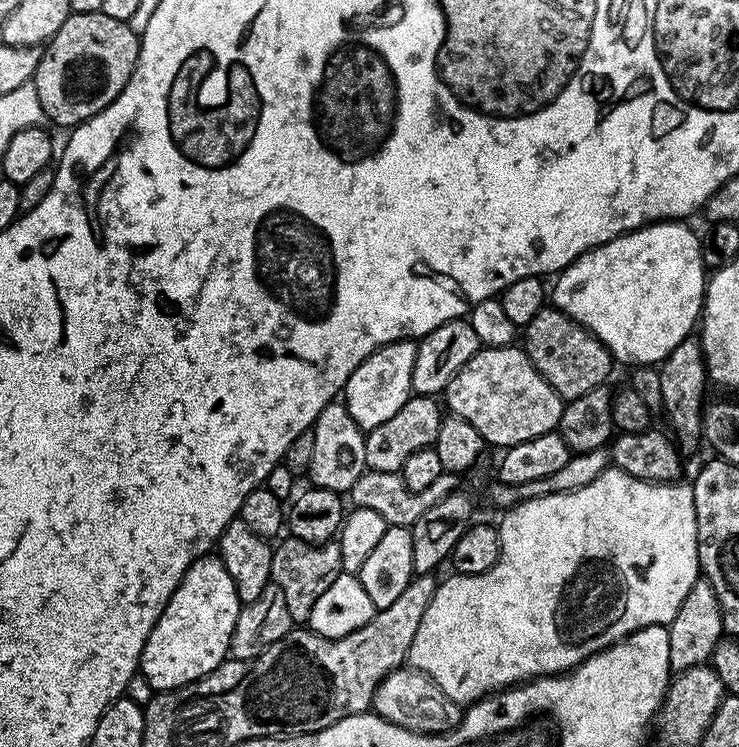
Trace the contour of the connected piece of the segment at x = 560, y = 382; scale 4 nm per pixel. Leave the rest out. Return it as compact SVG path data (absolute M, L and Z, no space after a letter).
M546 306L529 324L522 328L522 347L530 362L550 382L550 386L567 402L581 398L584 394L603 385L611 374L614 361L608 347L590 330L574 322L555 306Z

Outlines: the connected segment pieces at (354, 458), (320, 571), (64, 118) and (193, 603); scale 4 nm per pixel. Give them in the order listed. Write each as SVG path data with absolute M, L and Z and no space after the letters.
M333 402L324 407L322 414L318 414L310 430L314 434L314 458L310 458L307 479L322 490L351 493L354 482L358 482L368 468L364 429L350 418L350 410L346 410L343 402Z
M284 539L272 550L272 583L278 586L278 590L282 590L282 595L286 598L286 610L290 610L293 625L304 626L310 618L310 610L314 610L314 602L318 602L330 582L340 576L342 550L336 542L307 544L301 540Z
M73 12L72 15L66 18L66 22L62 22L62 26L58 30L58 34L54 34L51 40L48 41L46 47L40 54L40 65L36 68L34 83L38 90L38 102L42 102L42 110L45 117L49 121L53 120L56 124L61 124L65 130L71 130L78 124L85 124L90 118L94 118L106 106L110 106L118 98L118 94L122 94L122 90L126 86L126 82L130 82L130 78L136 69L138 62L138 54L140 53L140 38L139 35L129 26L127 20L119 20L118 18L110 18L110 14L105 12Z
M219 555L199 556L186 570L166 610L158 618L154 630L150 630L150 638L146 638L146 646L140 655L139 675L145 676L156 692L171 692L173 688L193 684L195 680L200 680L213 672L219 664L229 659L234 626L238 622L241 607L234 578L230 578L230 570L226 570Z

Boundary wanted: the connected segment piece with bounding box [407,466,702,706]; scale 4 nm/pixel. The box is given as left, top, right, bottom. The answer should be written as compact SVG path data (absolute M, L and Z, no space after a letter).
M609 466L605 472L598 474L598 478L594 478L594 482L590 482L590 486L582 486L573 492L551 492L549 496L535 496L532 500L522 500L519 504L507 509L503 513L504 521L498 524L500 534L500 557L498 562L494 562L494 566L490 570L486 570L482 574L474 574L473 576L461 576L452 574L449 580L441 579L436 586L434 598L430 598L430 606L426 606L426 614L422 614L422 622L418 625L418 634L414 634L414 642L408 651L407 663L411 667L416 668L422 674L426 674L435 682L442 690L442 694L446 694L446 698L450 698L461 706L475 704L477 700L483 700L486 696L499 693L505 688L511 688L517 684L525 683L537 676L558 676L561 674L571 673L586 658L590 658L596 652L605 652L612 644L616 644L620 640L624 640L632 632L636 632L640 628L646 626L654 626L655 624L669 624L674 618L674 614L678 614L678 606L682 606L682 598L686 598L686 594L690 594L690 586L694 586L694 582L701 579L700 559L698 558L698 522L694 514L694 494L692 493L692 485L688 482L669 482L667 484L651 484L649 480L639 480L630 474L626 474L620 468Z

